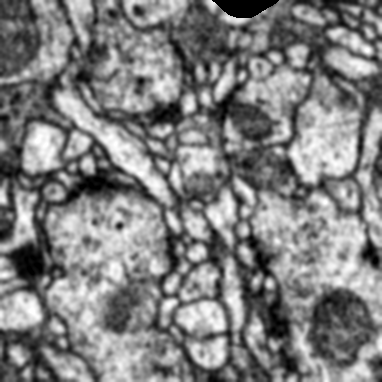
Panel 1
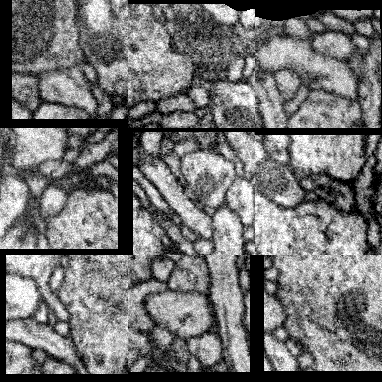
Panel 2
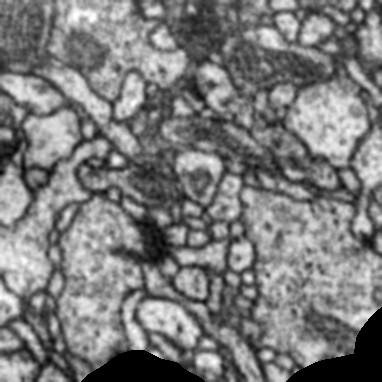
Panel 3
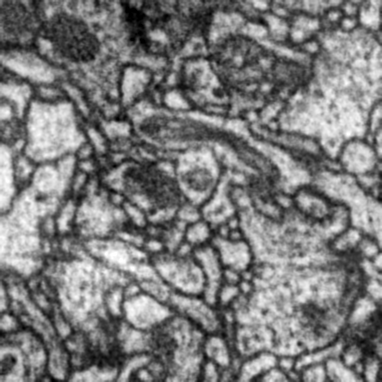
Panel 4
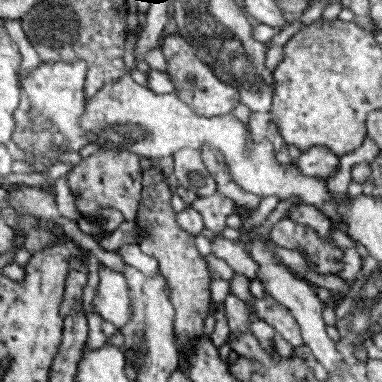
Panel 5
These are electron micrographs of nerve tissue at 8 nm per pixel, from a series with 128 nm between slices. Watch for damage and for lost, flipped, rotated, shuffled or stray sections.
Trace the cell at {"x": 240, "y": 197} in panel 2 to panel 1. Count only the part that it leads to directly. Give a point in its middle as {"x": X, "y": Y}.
{"x": 248, "y": 196}

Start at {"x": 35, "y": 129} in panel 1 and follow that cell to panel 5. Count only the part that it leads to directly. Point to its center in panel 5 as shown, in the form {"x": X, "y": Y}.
{"x": 56, "y": 89}

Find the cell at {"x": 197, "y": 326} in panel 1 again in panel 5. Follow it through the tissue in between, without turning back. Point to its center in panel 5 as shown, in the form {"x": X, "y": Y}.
{"x": 111, "y": 300}

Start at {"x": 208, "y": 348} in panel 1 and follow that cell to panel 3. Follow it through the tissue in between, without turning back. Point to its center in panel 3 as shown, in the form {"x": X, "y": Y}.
{"x": 210, "y": 366}

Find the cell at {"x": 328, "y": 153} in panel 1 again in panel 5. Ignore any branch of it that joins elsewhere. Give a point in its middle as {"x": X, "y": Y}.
{"x": 332, "y": 75}

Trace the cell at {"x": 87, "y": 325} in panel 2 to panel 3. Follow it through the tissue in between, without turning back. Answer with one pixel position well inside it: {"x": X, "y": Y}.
{"x": 98, "y": 277}

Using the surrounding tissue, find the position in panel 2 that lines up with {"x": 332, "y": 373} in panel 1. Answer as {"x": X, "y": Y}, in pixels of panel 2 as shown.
{"x": 341, "y": 361}

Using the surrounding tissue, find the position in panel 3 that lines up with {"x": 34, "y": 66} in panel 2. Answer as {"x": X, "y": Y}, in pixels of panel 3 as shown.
{"x": 23, "y": 75}

